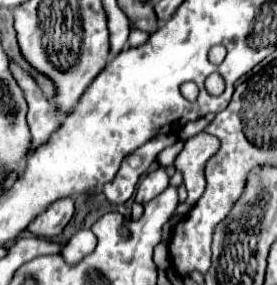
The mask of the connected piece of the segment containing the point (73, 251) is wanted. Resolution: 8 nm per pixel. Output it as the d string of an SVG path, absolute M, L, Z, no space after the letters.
M79 230L71 236L67 246L63 246L61 256L65 256L65 262L73 266L73 264L81 262L83 256L91 254L95 250L95 244L97 244L97 238L91 230Z

